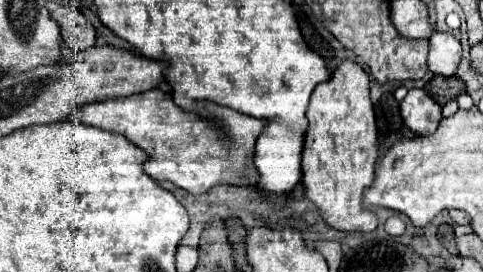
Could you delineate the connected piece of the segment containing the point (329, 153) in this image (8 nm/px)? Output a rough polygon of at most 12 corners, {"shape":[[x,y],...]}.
{"shape":[[344,59],[314,89],[306,197],[340,231],[374,231],[362,205],[378,131],[368,73]]}

